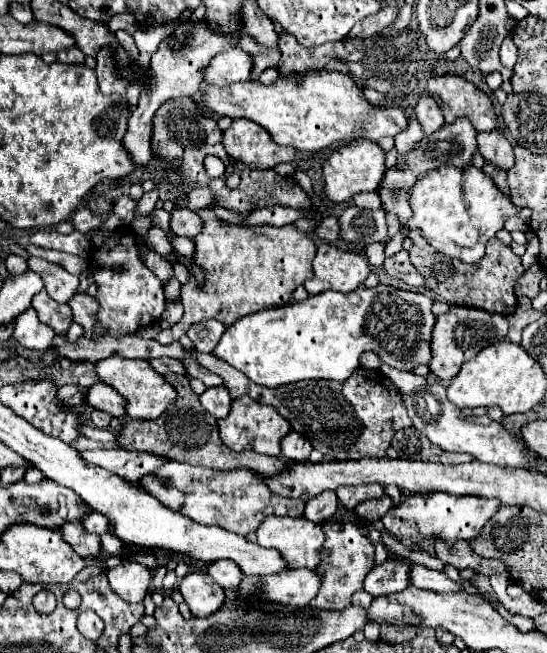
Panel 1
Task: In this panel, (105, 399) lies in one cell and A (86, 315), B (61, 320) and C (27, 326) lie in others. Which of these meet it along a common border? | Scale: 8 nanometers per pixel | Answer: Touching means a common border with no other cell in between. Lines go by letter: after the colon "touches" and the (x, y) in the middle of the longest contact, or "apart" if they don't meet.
A: apart
B: apart
C: apart

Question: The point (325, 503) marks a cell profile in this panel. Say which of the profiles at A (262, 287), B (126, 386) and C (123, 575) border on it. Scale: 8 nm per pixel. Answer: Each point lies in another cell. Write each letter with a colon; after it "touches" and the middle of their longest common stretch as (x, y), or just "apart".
A: apart
B: apart
C: apart

